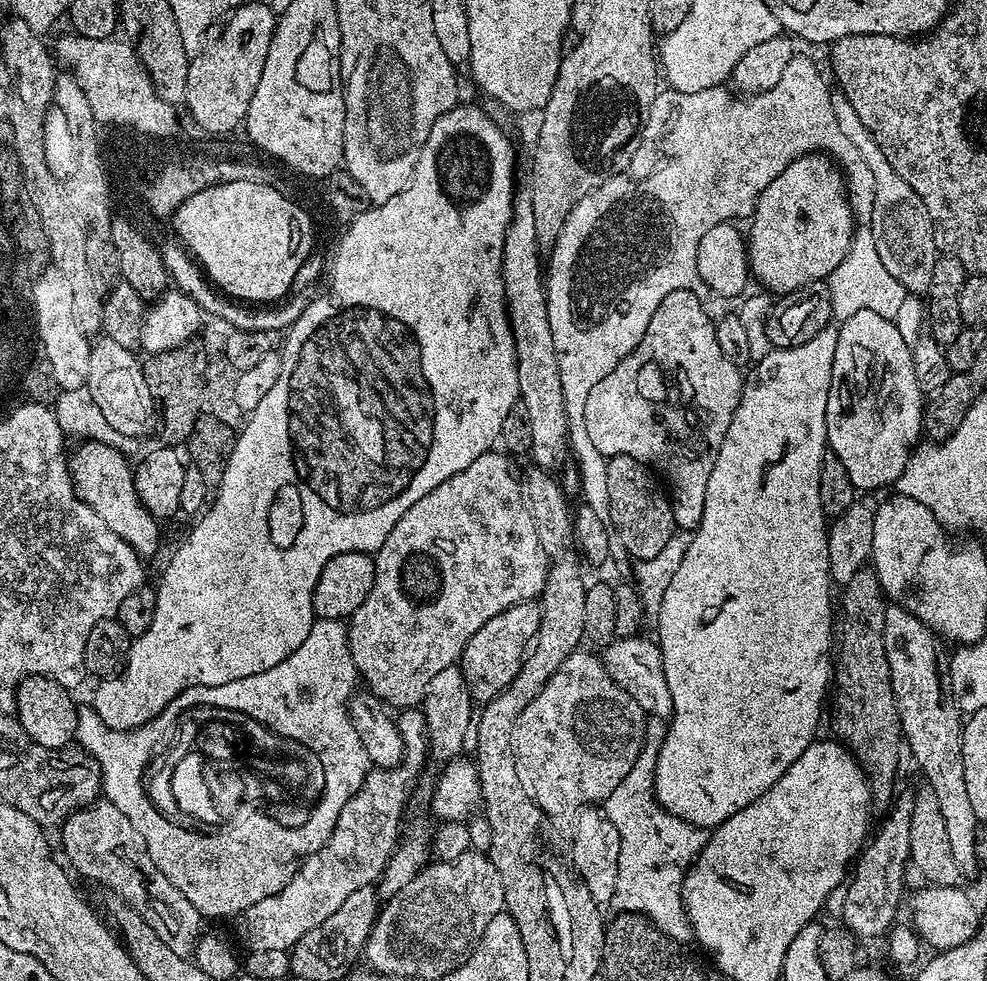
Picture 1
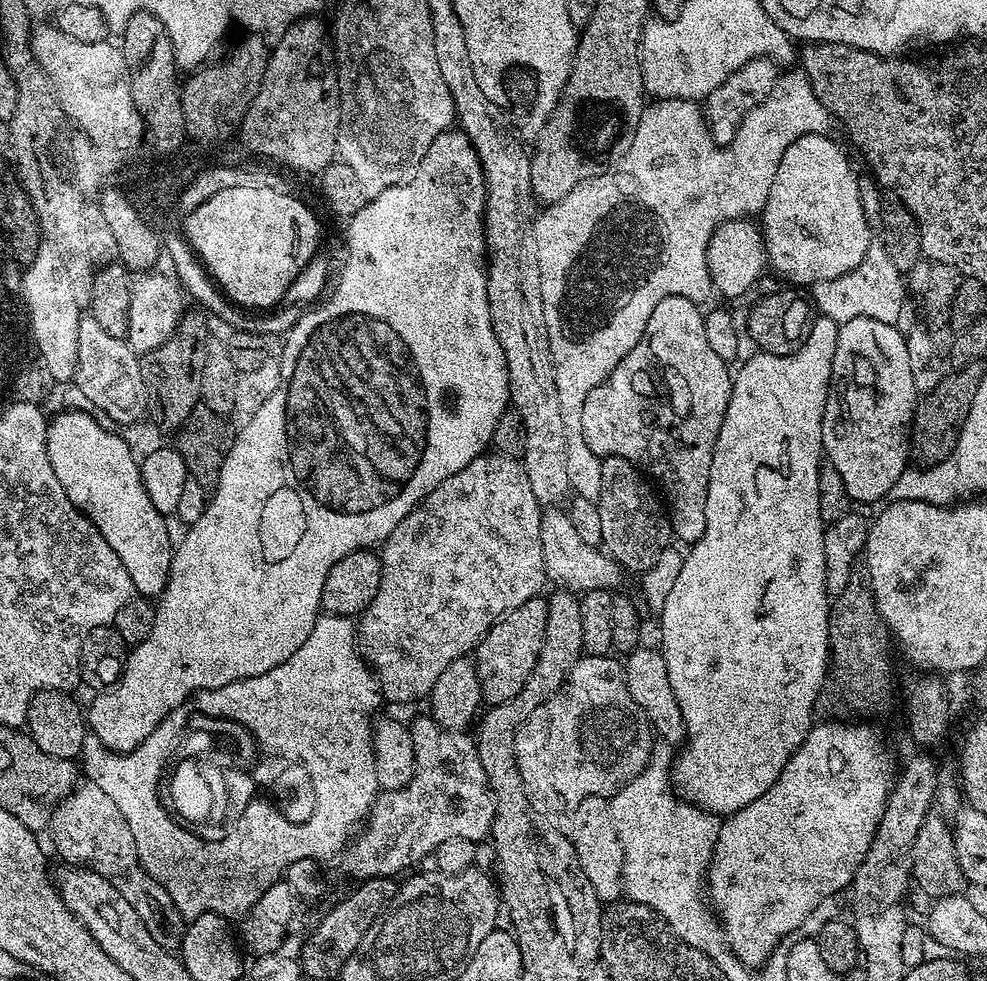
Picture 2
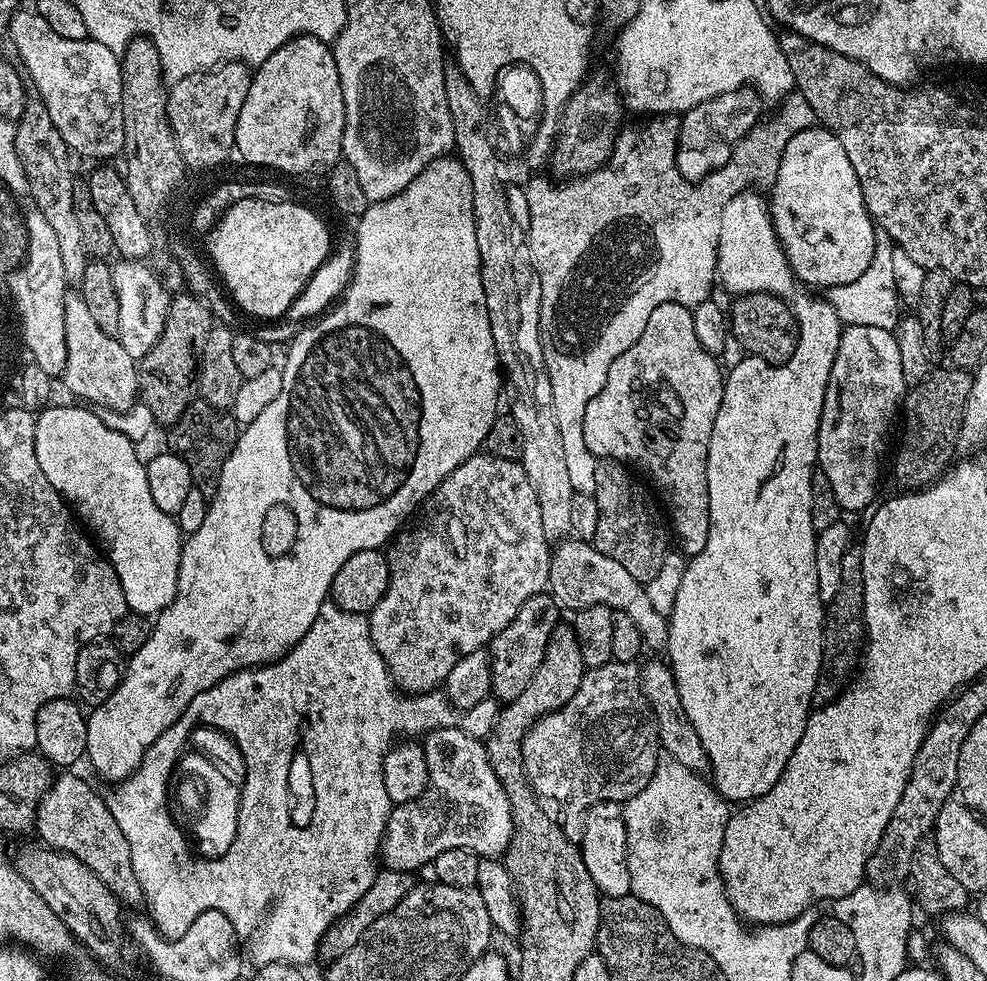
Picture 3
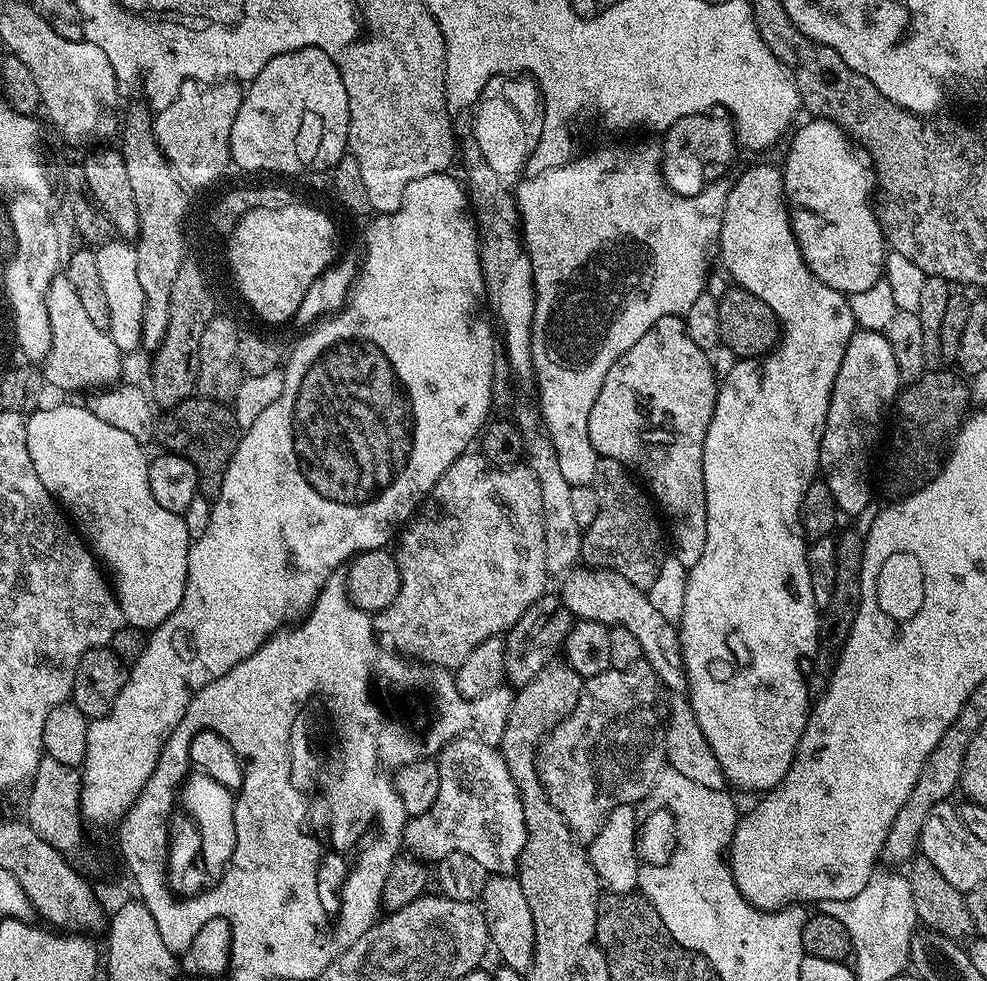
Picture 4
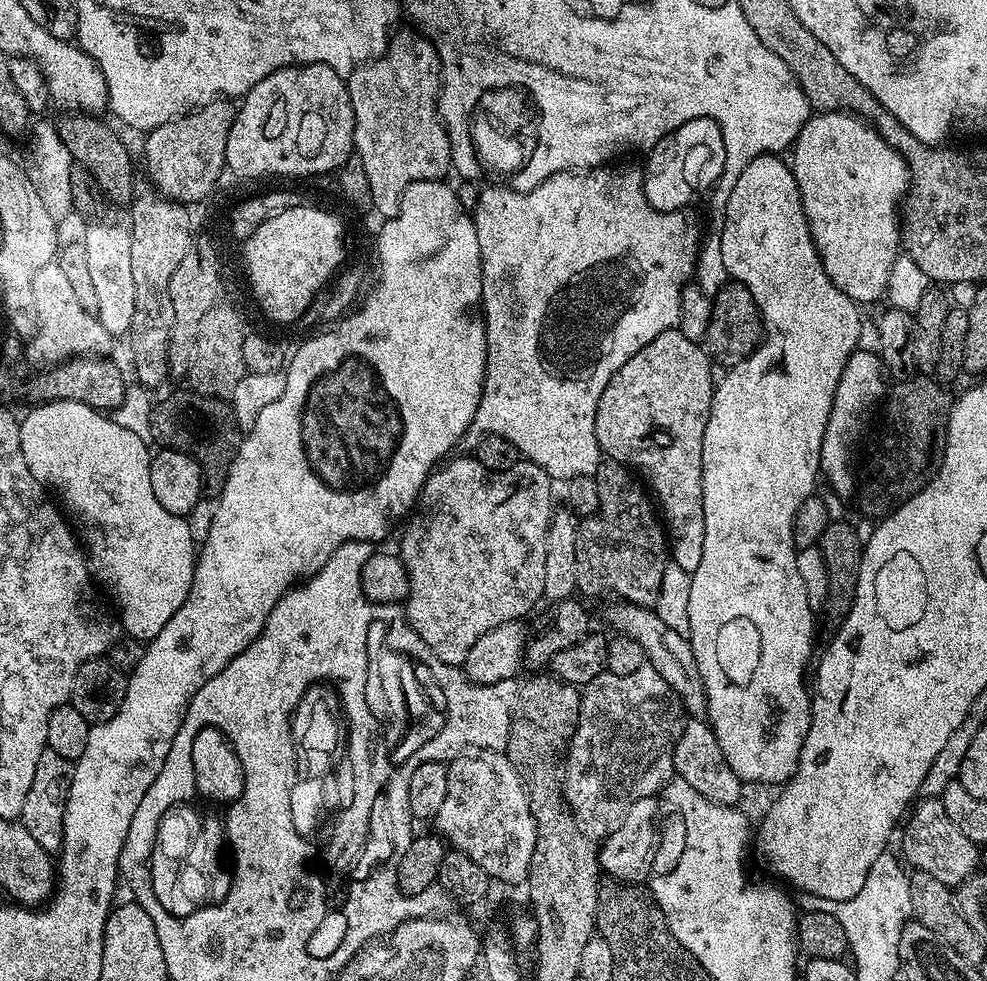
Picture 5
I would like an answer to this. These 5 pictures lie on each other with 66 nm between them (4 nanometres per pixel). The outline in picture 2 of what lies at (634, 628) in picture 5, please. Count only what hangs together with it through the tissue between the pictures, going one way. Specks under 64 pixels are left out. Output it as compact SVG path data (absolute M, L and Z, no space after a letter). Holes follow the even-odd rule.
M554 508L541 513L539 534L542 539L542 554L545 577L557 587L577 594L594 590L612 590L620 580L622 569L612 557L601 549L585 544L579 537L568 514Z

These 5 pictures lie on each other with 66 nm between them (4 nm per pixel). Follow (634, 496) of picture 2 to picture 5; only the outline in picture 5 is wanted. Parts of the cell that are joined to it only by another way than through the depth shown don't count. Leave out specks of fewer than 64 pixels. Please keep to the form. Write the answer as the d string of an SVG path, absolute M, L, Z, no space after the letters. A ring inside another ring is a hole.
M601 459L596 467L598 508L578 524L576 586L588 596L612 595L629 604L652 606L662 586L662 570L666 570L670 562L670 549L665 525L658 519L653 501L643 487L636 485L635 479L637 477L616 460Z

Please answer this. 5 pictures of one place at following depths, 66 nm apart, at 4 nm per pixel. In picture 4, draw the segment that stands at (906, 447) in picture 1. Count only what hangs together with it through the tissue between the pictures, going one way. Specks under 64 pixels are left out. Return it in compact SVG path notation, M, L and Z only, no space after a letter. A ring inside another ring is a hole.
M858 330L850 338L846 346L846 354L842 354L842 366L838 366L838 374L834 378L834 390L830 394L830 406L826 414L826 426L820 443L819 475L833 494L834 502L847 514L860 518L868 508L868 443L876 432L876 423L884 412L884 407L891 405L901 391L898 362L895 361L894 350L885 333Z

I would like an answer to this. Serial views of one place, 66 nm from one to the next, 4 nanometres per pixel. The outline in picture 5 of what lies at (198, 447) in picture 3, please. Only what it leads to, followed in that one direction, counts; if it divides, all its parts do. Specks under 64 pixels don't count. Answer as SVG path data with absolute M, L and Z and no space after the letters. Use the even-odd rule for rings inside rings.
M191 395L172 396L165 404L158 405L157 403L155 405L154 411L151 413L151 439L155 442L157 440L161 449L181 452L190 458L194 458L194 462L198 462L200 472L204 476L204 487L207 495L216 498L219 497L220 491L226 486L230 466L240 452L242 433L232 413L231 403L224 400L215 400L213 396Z

